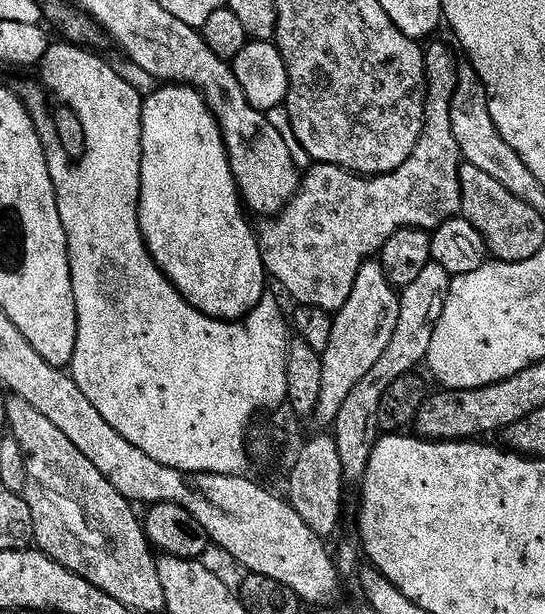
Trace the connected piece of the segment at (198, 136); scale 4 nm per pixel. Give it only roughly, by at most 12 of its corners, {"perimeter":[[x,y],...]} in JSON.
{"perimeter":[[205,96],[142,101],[139,224],[199,312],[266,297]]}

